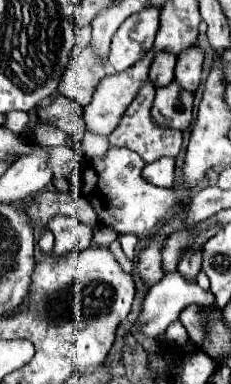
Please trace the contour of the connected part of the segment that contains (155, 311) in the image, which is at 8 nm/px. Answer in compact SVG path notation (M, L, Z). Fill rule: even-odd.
M167 272L145 296L137 324L143 334L155 338L165 334L167 326L175 322L181 310L189 304L211 304L213 294L199 288L195 282L189 282L175 272Z

